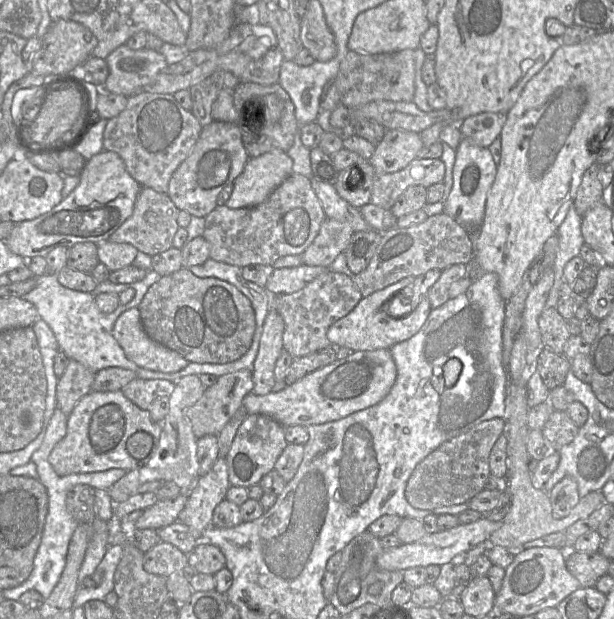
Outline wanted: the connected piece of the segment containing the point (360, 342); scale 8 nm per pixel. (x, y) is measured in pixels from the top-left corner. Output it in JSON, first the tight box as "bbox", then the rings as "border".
{"bbox":[327,277,431,351],"border":[[[406,277],[373,294],[363,297],[357,306],[345,317],[336,321],[328,330],[327,338],[332,346],[343,346],[354,351],[390,349],[393,345],[408,340],[425,324],[431,311],[428,295],[422,297],[419,305],[403,317],[395,318],[384,311],[396,294],[413,284],[416,277]]]}

